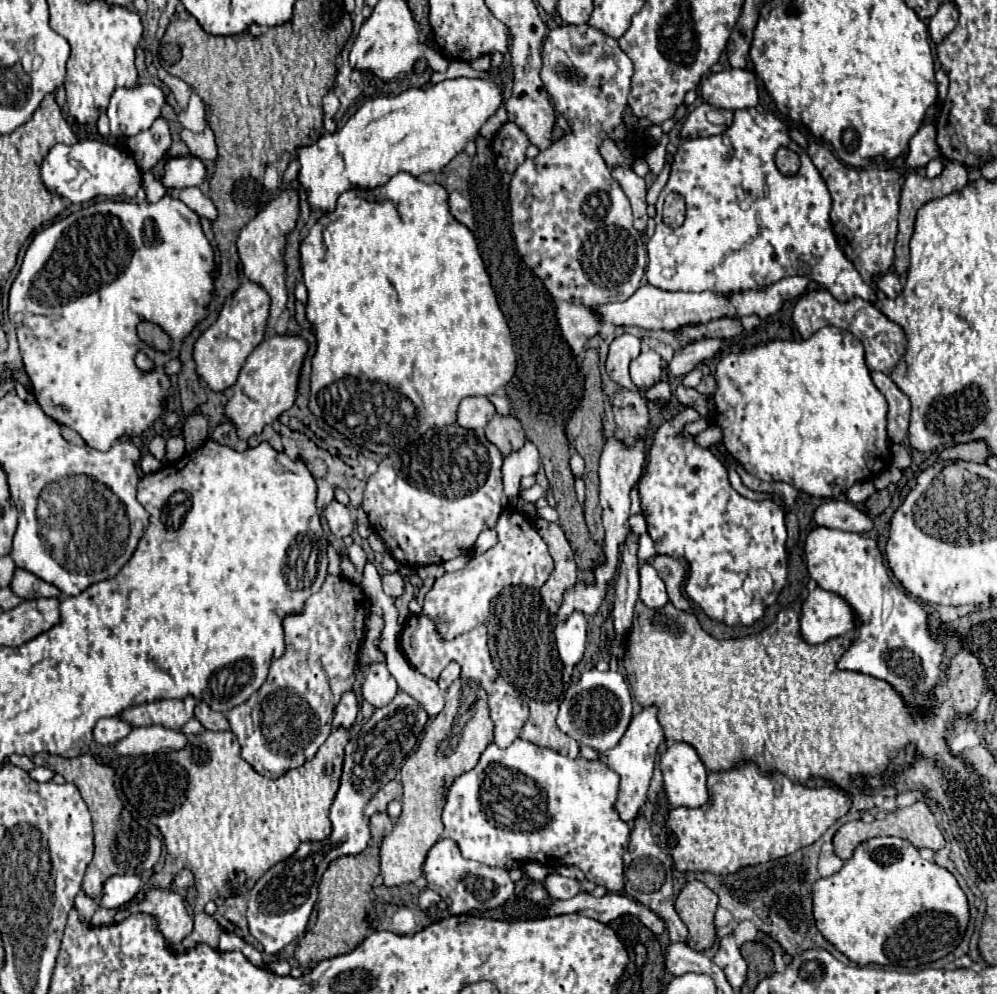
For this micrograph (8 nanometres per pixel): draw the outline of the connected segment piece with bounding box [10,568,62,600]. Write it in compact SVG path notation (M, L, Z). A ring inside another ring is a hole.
M22 568L16 570L14 580L12 580L10 586L12 586L14 594L18 594L24 600L32 600L32 598L60 598L62 596L62 592L56 586L44 582L42 578L34 576L32 572L22 570Z

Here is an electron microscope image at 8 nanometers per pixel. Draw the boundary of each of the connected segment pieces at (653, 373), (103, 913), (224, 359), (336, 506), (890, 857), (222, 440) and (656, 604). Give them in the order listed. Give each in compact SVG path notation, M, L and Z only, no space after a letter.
M650 348L642 350L642 354L630 362L630 376L640 390L652 388L662 376L662 358Z
M98 908L96 912L94 912L94 916L92 916L92 926L112 926L115 923L114 917L116 914L116 910L108 909L108 908Z
M244 282L234 292L234 296L220 308L216 322L208 330L204 330L202 336L196 340L194 350L192 350L196 374L210 390L224 392L226 388L234 386L246 358L264 340L268 306L270 306L270 298L262 290L262 286L254 282Z
M332 500L324 512L322 512L326 524L328 524L328 530L336 536L336 538L346 538L352 534L354 530L354 514L350 508L342 506L340 502Z
M870 838L868 842L862 842L856 850L854 850L854 856L850 860L844 862L842 870L828 876L828 878L820 878L814 882L812 886L812 904L814 904L814 918L816 918L816 928L820 930L820 934L830 942L834 944L848 960L860 964L860 966L866 966L866 964L880 964L880 966L896 966L896 968L916 968L916 966L922 966L922 964L928 964L928 962L934 962L946 954L950 954L962 940L964 932L966 932L966 926L968 926L968 918L970 918L970 912L968 912L968 900L966 900L966 894L962 892L962 888L958 886L956 878L946 870L946 868L940 868L938 864L930 862L930 860L924 860L920 858L918 850L906 842L904 838Z
M230 422L217 426L213 430L211 438L222 445L230 446L236 452L244 452L248 448L248 444L244 440L238 440L236 430L234 430L234 426Z
M648 562L640 564L640 600L654 610L668 604L666 584L660 578L660 574L654 570L654 566Z

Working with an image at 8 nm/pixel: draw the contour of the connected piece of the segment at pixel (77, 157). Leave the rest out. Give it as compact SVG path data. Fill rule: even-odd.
M86 138L72 146L56 144L42 162L42 182L52 194L60 194L72 204L82 204L96 196L134 198L142 188L142 174L130 152L114 148L102 140Z

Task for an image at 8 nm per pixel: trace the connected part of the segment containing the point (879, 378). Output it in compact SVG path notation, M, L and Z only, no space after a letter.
M872 372L870 374L876 388L884 394L886 402L888 402L888 438L898 444L904 440L906 432L908 432L908 420L910 420L910 400L906 398L906 394L882 372Z

